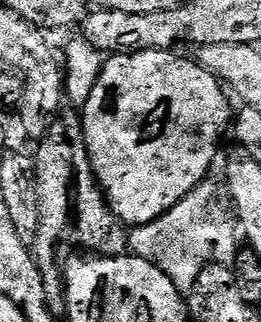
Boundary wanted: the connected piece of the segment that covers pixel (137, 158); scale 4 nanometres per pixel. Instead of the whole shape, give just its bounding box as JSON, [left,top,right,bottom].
[81,49,233,228]

